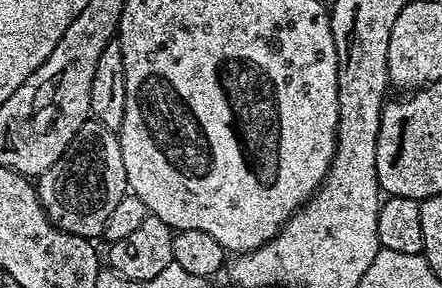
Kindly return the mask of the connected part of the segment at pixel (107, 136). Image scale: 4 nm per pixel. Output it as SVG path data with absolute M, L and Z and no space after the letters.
M95 119L84 122L84 128L74 135L70 147L66 147L64 155L56 163L50 166L45 173L41 173L35 178L36 195L40 200L40 206L46 211L46 215L51 219L52 224L58 226L62 231L70 235L96 239L103 234L106 219L110 219L114 207L128 192L128 180L126 179L126 163L122 163L122 147L120 138L115 132Z

